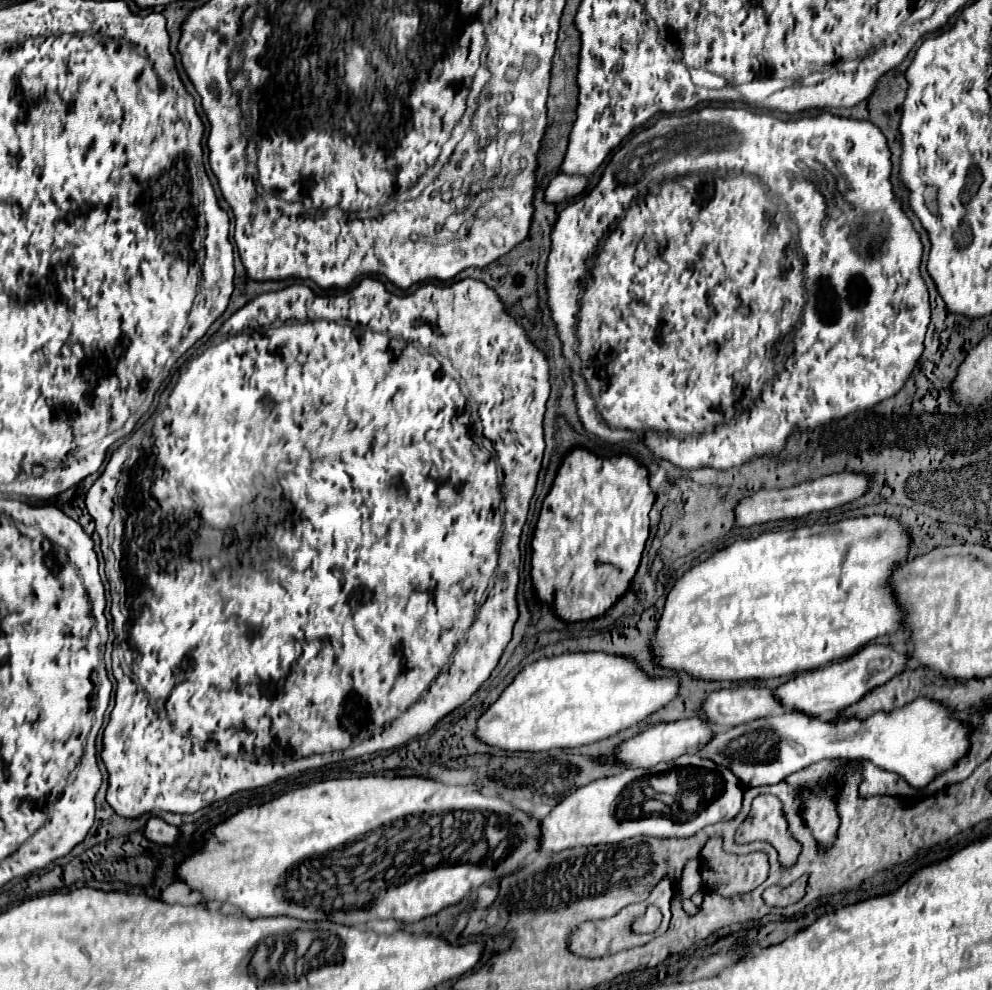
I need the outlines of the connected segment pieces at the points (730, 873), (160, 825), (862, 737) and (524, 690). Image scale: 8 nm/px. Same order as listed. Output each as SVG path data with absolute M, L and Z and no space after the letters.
M719 836L709 839L705 844L699 863L703 890L717 894L725 894L725 890L731 890L731 896L755 890L759 884L765 882L769 872L768 856L764 852L752 852L746 855L729 854L723 850L723 842Z
M151 816L143 828L143 834L153 840L153 842L161 842L161 844L171 844L177 840L179 836L179 830L177 826L171 826L167 822L163 822L161 818L157 816Z
M919 698L899 710L877 712L867 720L847 720L839 724L815 720L799 712L765 716L723 732L715 730L699 752L699 758L709 758L719 766L727 766L745 788L777 784L789 774L825 758L867 758L875 766L897 772L913 788L923 788L933 778L953 768L959 758L969 752L969 734L969 726L953 720L945 706Z
M603 652L561 654L525 666L477 720L475 738L507 752L575 748L639 724L677 696L677 678L647 678L631 660Z

